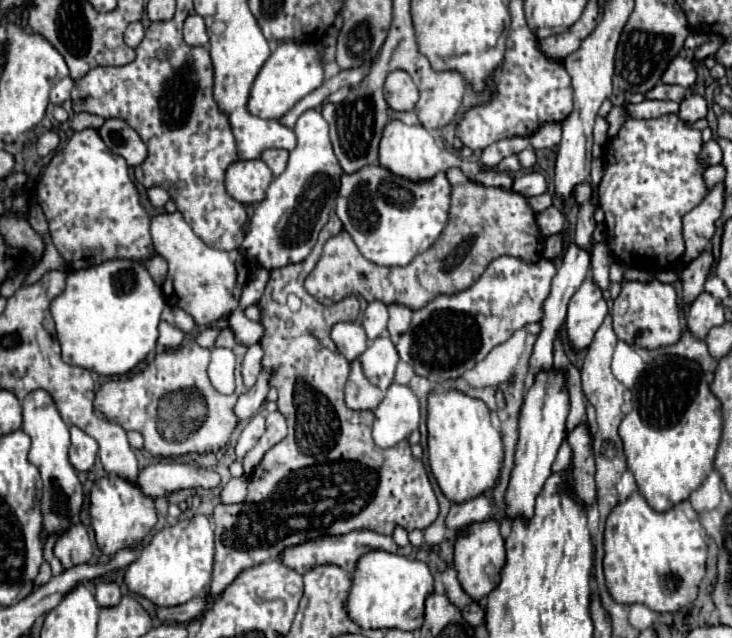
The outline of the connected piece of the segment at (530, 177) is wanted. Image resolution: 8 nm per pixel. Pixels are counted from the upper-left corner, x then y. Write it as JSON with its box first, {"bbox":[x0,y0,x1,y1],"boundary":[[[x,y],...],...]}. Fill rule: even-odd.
{"bbox":[514,172,546,196],"boundary":[[[524,172],[518,174],[514,180],[514,192],[522,194],[522,196],[538,196],[546,192],[546,180],[540,172]]]}

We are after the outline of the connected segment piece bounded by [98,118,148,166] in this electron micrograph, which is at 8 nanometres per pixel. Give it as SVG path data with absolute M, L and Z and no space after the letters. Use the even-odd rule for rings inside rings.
M108 118L102 128L98 128L98 134L114 154L122 156L128 162L128 166L138 166L142 160L146 160L146 144L124 120Z

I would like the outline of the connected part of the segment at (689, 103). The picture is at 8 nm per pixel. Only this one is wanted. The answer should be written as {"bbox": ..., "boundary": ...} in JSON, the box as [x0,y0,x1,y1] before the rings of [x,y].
{"bbox":[678,94,708,122],"boundary":[[[690,94],[690,96],[686,96],[686,100],[680,102],[678,116],[684,122],[696,122],[696,120],[704,118],[706,114],[708,114],[708,104],[706,104],[704,96],[700,96],[700,94]]]}

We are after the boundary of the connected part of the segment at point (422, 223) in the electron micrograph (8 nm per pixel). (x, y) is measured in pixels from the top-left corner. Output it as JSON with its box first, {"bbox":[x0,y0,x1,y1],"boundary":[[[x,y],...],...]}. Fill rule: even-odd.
{"bbox":[336,164,452,266],"boundary":[[[370,164],[354,174],[342,174],[336,214],[370,262],[380,266],[404,266],[414,256],[426,252],[442,234],[448,220],[450,192],[452,186],[446,172],[438,172],[422,182],[412,182],[392,174],[380,164]]]}

